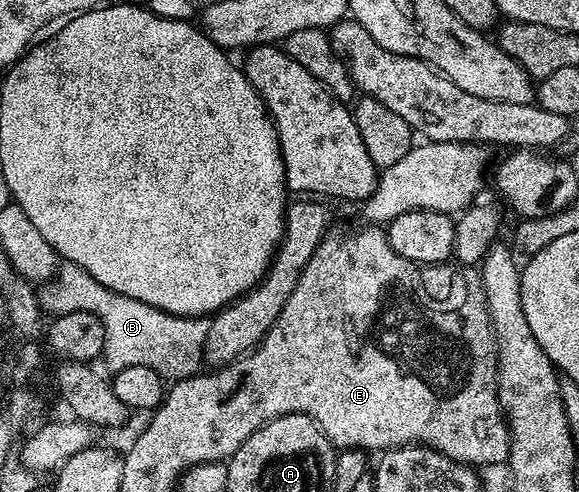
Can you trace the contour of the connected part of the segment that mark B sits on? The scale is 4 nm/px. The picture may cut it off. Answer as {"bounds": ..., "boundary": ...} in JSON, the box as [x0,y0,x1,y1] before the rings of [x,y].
{"bounds":[40,261,210,380],"boundary":[[[63,261],[54,271],[53,277],[40,290],[40,306],[47,315],[57,316],[68,312],[92,312],[104,324],[104,348],[102,358],[110,372],[129,368],[132,365],[146,365],[166,380],[191,378],[199,373],[203,365],[202,349],[208,340],[210,318],[185,318],[152,308],[132,296],[112,292],[100,284],[84,268]]]}

